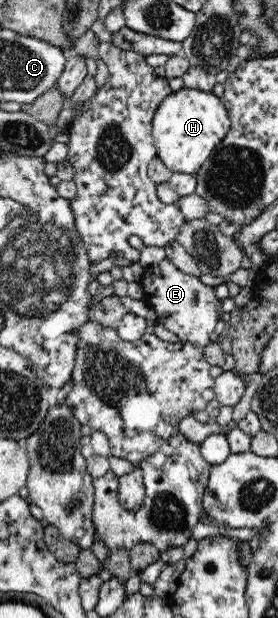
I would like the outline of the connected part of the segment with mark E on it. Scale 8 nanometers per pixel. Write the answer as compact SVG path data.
M167 258L145 269L140 282L144 285L144 302L154 310L158 322L176 334L181 342L202 347L212 342L220 314L216 308L217 295L214 287L206 286L199 276L178 270Z

